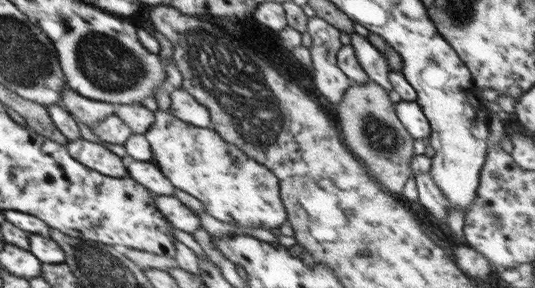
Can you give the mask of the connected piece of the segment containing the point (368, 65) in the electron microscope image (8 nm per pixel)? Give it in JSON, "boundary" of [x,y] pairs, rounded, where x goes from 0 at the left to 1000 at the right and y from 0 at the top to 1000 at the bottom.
{"boundary":[[[665,111],[654,128],[662,170],[665,208],[688,267],[712,295],[721,316],[733,316],[735,295],[727,278],[731,243],[714,184],[703,170],[684,132],[675,128]]]}

